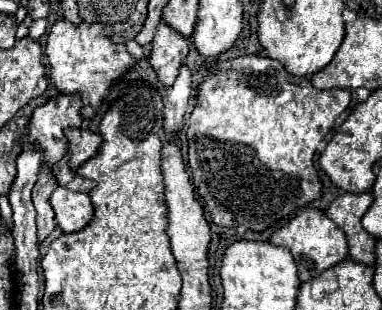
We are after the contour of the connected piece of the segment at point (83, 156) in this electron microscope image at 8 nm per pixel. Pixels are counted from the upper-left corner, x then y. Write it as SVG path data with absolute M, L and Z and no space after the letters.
M68 127L68 131L64 131L70 143L70 167L74 171L78 171L78 167L82 163L86 163L88 159L92 159L102 145L102 137L98 133L92 133L88 129L78 129L78 127Z

